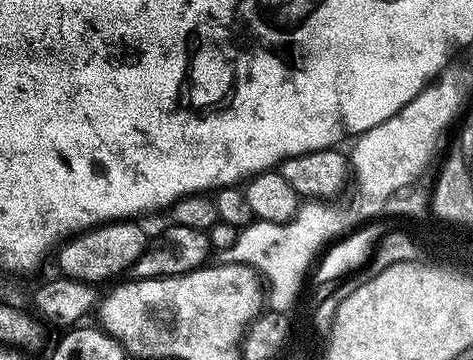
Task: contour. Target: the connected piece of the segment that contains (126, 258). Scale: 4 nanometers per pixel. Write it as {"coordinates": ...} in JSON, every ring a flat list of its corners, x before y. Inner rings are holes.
{"coordinates":[[133,218,114,220,69,237,55,252,57,268,61,271,58,273,66,280,78,280,94,286,101,286,104,280,116,281,124,277,132,269,133,264,139,262,139,258,151,243,151,236,148,236,137,223,138,221]]}

